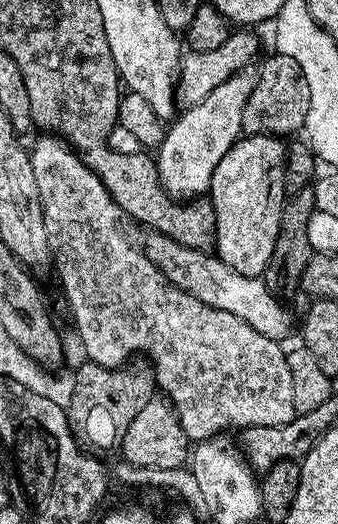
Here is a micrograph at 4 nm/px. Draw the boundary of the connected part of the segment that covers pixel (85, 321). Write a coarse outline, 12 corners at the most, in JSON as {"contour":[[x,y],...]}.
{"contour":[[57,136],[29,147],[85,357],[187,439],[295,417],[287,351],[166,281]]}

